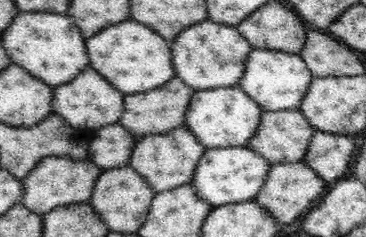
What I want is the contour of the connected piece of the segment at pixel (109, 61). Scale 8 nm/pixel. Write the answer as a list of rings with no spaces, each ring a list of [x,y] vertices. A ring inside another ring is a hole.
[[[131,18],[104,27],[96,36],[86,39],[86,51],[90,68],[123,93],[146,92],[176,78],[170,42]]]

